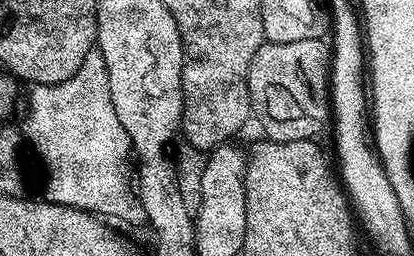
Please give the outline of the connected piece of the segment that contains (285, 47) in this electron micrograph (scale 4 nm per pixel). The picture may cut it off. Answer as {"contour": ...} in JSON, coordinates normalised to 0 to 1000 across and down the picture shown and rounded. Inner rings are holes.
{"contour":[[[775,148],[758,152],[720,152],[720,168],[662,168],[659,160],[640,160],[635,176],[623,184],[623,199],[614,199],[614,230],[604,246],[604,277],[599,281],[599,367],[604,371],[604,402],[609,406],[609,457],[614,473],[638,500],[635,531],[652,551],[751,551],[771,539],[771,520],[780,512],[783,484],[797,473],[797,191]]]}

